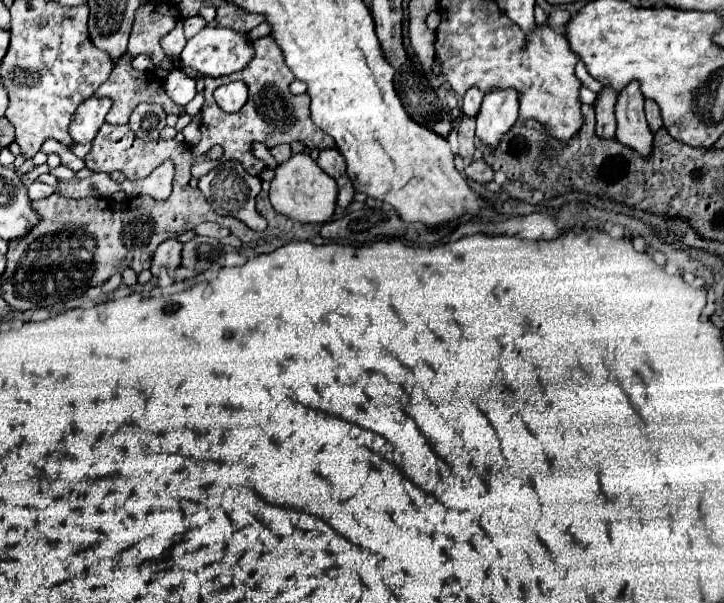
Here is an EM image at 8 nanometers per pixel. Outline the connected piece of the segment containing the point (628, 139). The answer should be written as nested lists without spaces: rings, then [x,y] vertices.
[[[631,82],[619,92],[615,118],[617,118],[615,138],[621,144],[627,144],[629,148],[635,148],[641,156],[649,156],[653,134],[643,114],[643,94],[639,82]]]

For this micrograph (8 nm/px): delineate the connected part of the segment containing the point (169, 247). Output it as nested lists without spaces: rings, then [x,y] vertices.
[[[177,240],[161,242],[151,258],[153,276],[157,276],[157,266],[165,266],[165,268],[173,270],[179,266],[179,260],[181,260],[181,242],[177,242]]]

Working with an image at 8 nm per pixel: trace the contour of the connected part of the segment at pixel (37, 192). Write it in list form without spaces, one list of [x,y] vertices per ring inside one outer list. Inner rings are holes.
[[[39,182],[39,184],[29,184],[27,186],[27,190],[29,190],[29,198],[31,200],[41,200],[41,198],[47,198],[47,196],[51,196],[55,190],[53,190],[53,186],[47,186],[47,184],[43,184],[43,182]]]

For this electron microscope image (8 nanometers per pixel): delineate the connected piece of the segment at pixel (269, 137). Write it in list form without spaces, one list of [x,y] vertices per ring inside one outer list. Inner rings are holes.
[[[265,36],[265,38],[259,38],[253,42],[253,58],[243,70],[233,72],[223,78],[205,78],[205,104],[201,108],[201,112],[203,112],[201,142],[197,146],[193,146],[193,152],[195,152],[195,164],[191,170],[193,178],[205,176],[213,168],[213,160],[207,160],[205,152],[215,144],[223,146],[223,150],[225,150],[223,160],[239,160],[251,176],[259,176],[261,170],[265,168],[265,164],[251,154],[251,148],[249,148],[251,142],[263,142],[269,146],[277,146],[277,144],[291,144],[291,142],[301,140],[305,146],[319,148],[319,150],[335,146],[331,136],[327,136],[321,128],[317,128],[311,122],[309,96],[307,94],[293,96],[289,92],[291,82],[293,82],[293,74],[285,66],[283,56],[281,56],[279,48],[275,48],[275,40],[271,40],[271,36]],[[233,80],[243,80],[247,84],[249,100],[239,112],[225,114],[217,106],[217,102],[213,102],[213,92],[221,84],[229,84]]]

